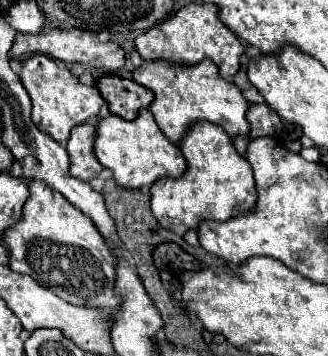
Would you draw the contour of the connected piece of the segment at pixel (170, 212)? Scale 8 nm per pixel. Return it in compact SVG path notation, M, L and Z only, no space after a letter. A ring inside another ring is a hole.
M198 122L190 128L190 132L184 136L182 144L180 144L186 162L188 162L188 170L180 176L180 178L160 178L152 184L150 188L150 210L154 214L154 218L160 222L160 226L164 226L166 230L172 230L178 236L184 236L188 230L198 230L198 224L204 220L230 220L238 214L246 214L248 210L256 208L256 186L254 186L254 176L252 176L252 166L248 164L246 158L242 158L232 140L228 138L228 134L224 132L222 126L218 124L210 124L210 122Z

